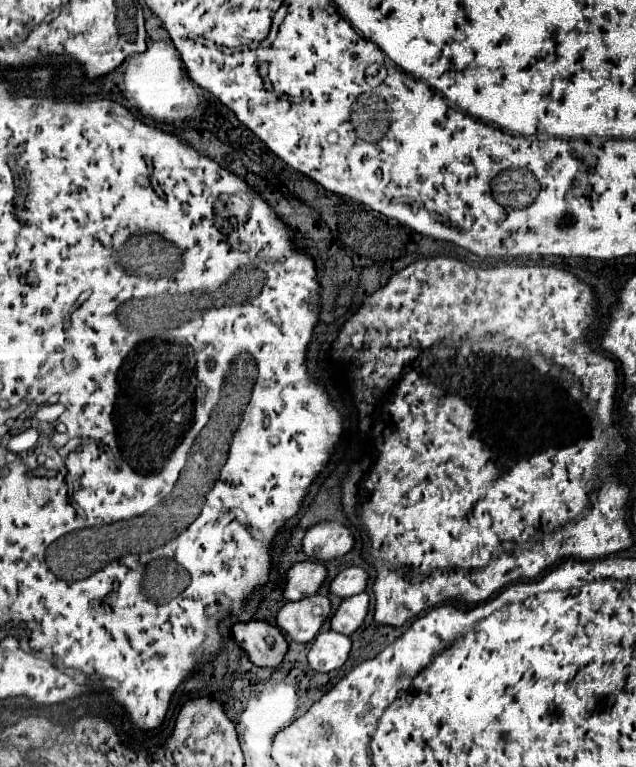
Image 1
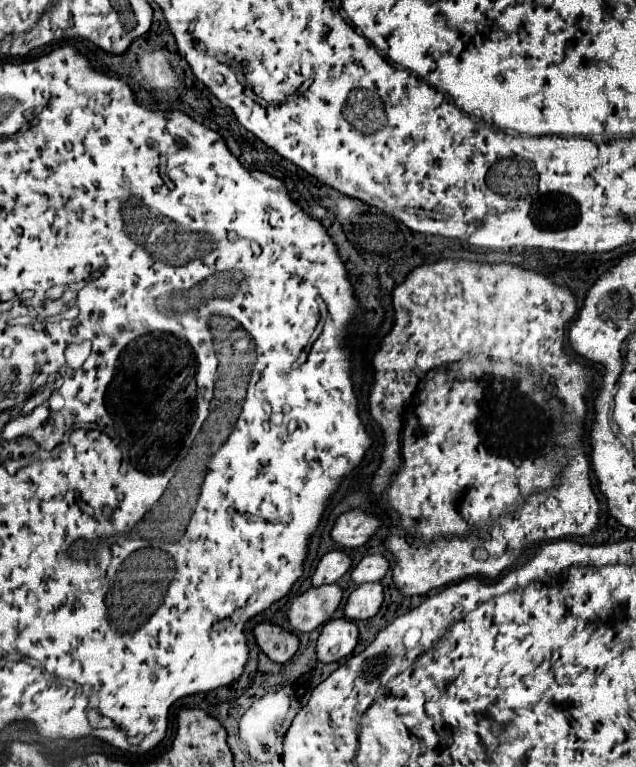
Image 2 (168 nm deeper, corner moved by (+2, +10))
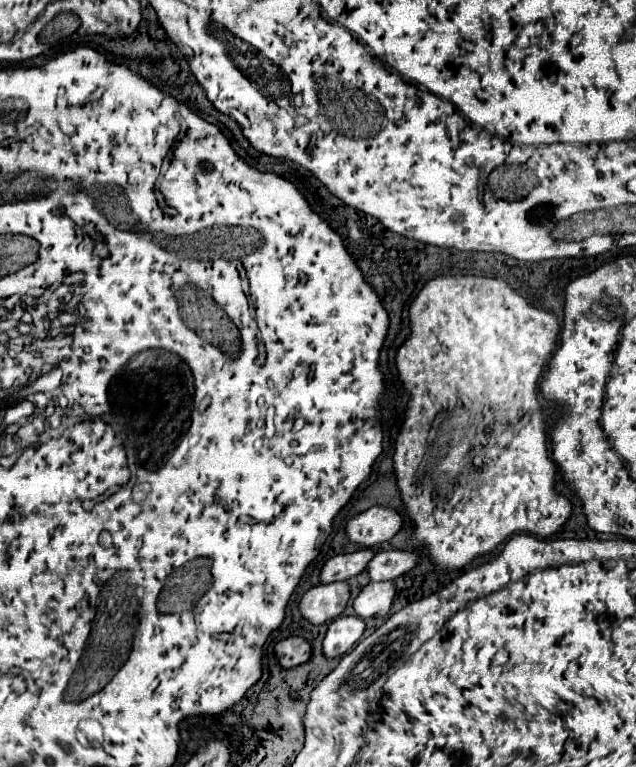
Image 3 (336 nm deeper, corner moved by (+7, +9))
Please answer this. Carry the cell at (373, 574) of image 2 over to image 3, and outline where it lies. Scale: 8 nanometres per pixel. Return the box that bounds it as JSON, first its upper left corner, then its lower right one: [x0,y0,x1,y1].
[367,550,419,580]

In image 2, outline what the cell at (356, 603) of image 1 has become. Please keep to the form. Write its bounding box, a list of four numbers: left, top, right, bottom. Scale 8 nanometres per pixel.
[344,583,384,621]

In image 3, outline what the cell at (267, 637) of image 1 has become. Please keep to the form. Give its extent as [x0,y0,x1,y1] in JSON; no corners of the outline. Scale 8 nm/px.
[275,636,311,668]

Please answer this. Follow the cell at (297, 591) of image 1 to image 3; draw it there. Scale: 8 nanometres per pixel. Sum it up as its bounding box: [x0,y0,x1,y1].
[321,550,373,584]

